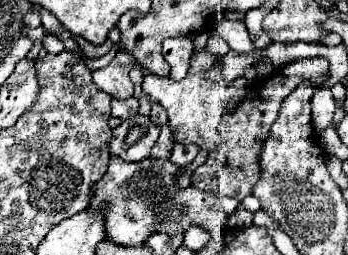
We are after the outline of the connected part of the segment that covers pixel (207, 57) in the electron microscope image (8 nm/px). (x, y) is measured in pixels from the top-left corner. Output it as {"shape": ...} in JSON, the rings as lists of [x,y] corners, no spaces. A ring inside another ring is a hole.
{"shape":[[[197,50],[191,58],[191,68],[187,72],[187,76],[179,82],[175,80],[159,80],[157,76],[147,74],[145,82],[143,82],[143,90],[153,96],[153,100],[157,100],[169,114],[169,128],[173,130],[175,142],[179,144],[199,144],[205,150],[211,150],[217,146],[219,142],[219,120],[223,114],[223,102],[225,102],[225,88],[219,82],[211,82],[205,78],[205,74],[213,68],[221,64],[221,58],[207,52],[207,50]]]}

